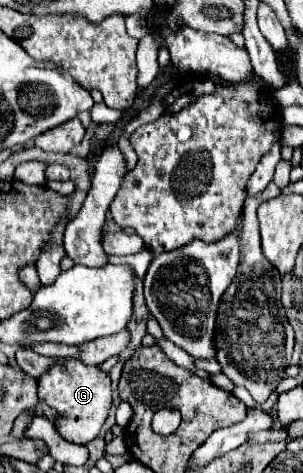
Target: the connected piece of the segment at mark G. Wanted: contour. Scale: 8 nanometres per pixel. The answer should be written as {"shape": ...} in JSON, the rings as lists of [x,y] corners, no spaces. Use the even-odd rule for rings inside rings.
{"shape":[[[63,358],[63,362],[53,364],[37,380],[37,384],[39,384],[39,400],[59,414],[59,418],[53,424],[61,438],[75,444],[87,444],[97,438],[103,422],[109,416],[113,402],[111,378],[107,372],[103,372],[99,366],[85,364],[81,358]]]}

